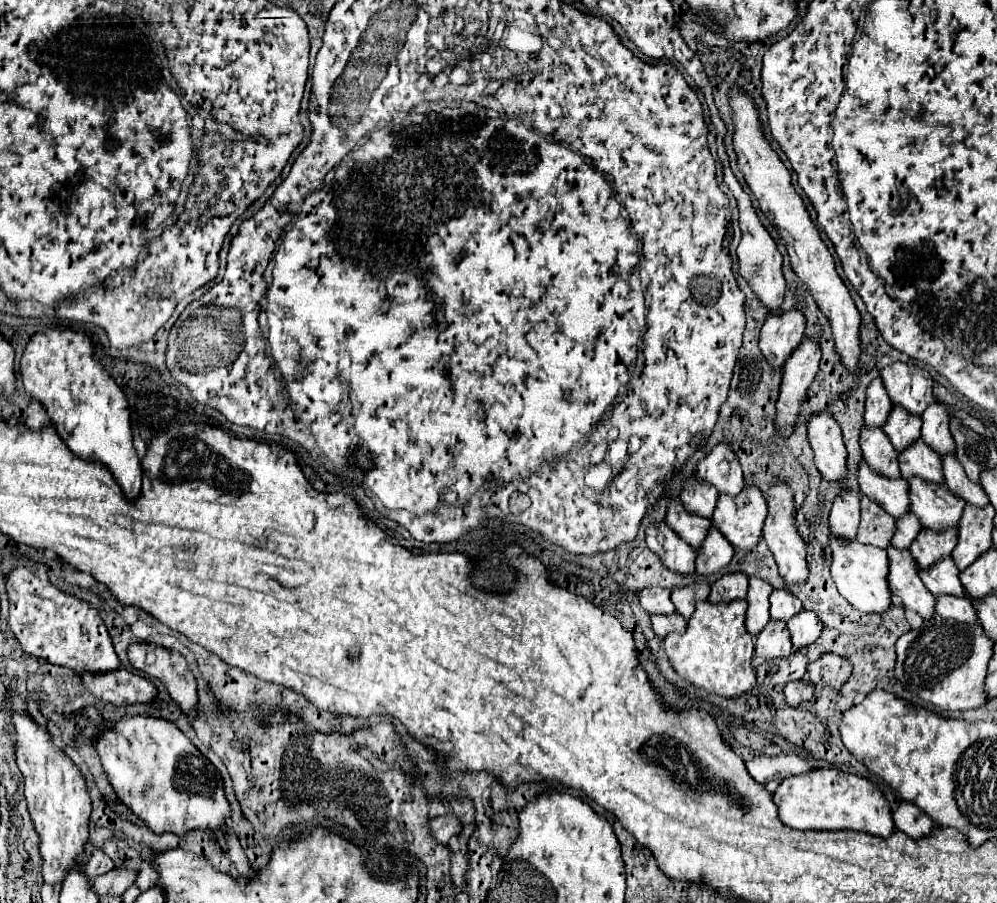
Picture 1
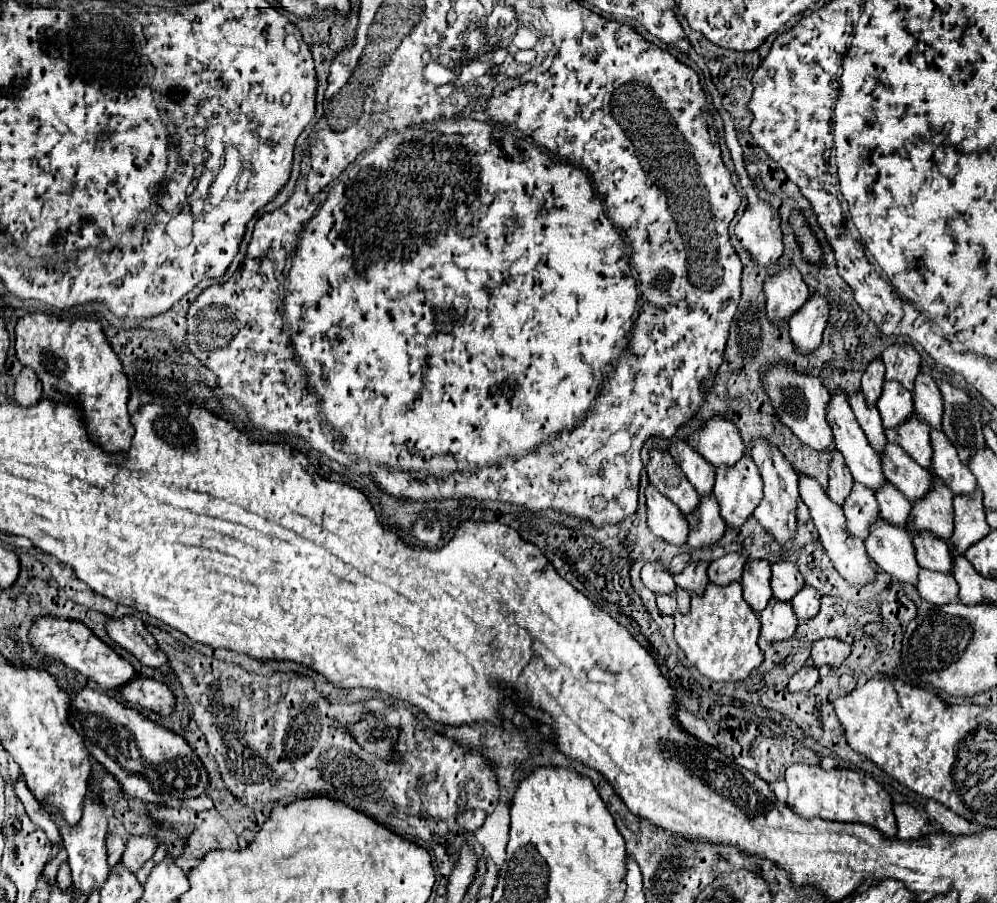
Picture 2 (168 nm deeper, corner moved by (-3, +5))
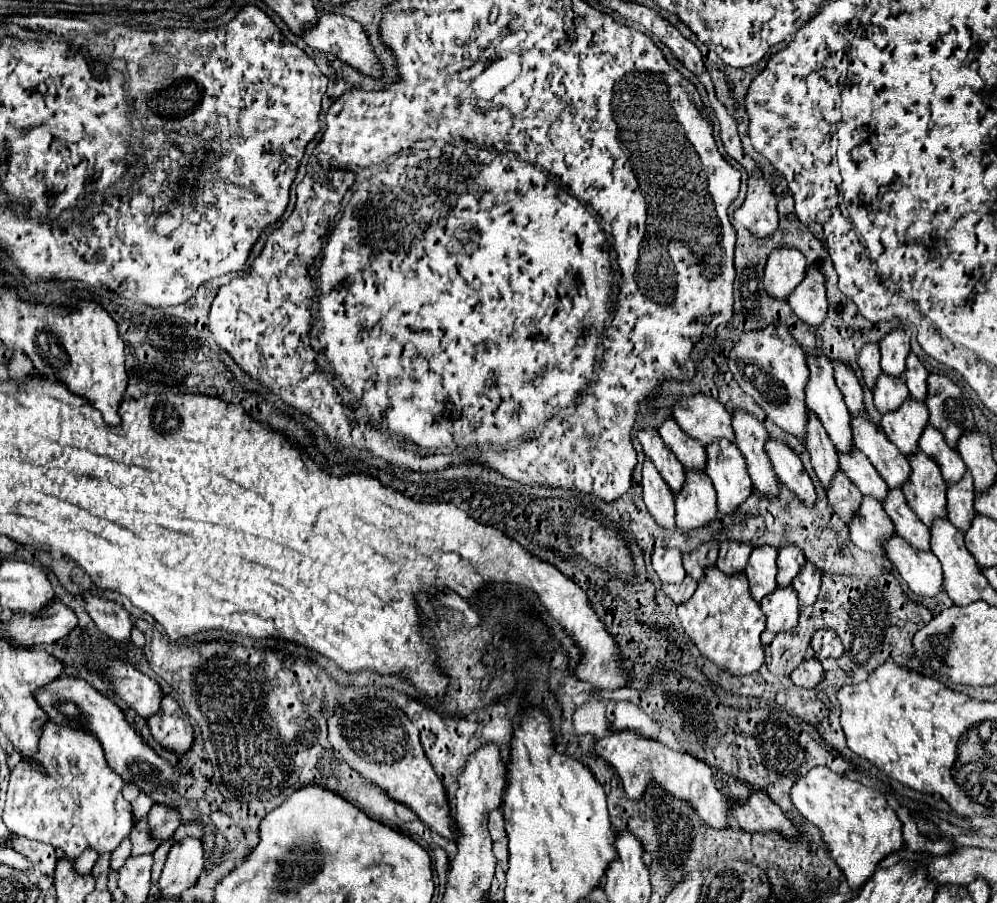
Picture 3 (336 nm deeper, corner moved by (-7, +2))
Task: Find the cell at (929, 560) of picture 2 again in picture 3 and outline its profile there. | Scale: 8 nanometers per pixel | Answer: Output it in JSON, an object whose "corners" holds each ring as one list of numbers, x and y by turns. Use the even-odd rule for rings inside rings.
{"corners":[[889,489,889,497,883,501,883,509,893,521,897,535,901,535,917,549,929,549,929,527,917,521,917,515,909,509,901,489]]}

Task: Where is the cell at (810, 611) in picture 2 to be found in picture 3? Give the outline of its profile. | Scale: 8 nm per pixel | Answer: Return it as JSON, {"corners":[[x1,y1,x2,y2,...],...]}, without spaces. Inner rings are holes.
{"corners":[[805,563,801,567,801,573,797,573,797,579,793,579,793,587,799,595,799,601,805,605,813,605,817,601,819,589,821,589,821,573,813,569,813,563]]}

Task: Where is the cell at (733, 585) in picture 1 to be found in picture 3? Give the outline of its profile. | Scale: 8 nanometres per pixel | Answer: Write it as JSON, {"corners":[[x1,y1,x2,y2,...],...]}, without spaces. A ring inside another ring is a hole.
{"corners":[[725,541,725,543,721,543,721,549,719,549,717,567,723,573,739,573,745,569,751,551,753,551,753,545,749,545,749,543]]}

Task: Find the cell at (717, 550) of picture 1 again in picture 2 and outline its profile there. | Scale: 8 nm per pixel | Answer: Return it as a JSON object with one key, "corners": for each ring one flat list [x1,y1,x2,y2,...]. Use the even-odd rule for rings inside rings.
{"corners":[[715,496,701,498,699,508,685,516,689,522,689,540,691,548,705,548,717,544,725,534,725,522,719,514,719,506]]}

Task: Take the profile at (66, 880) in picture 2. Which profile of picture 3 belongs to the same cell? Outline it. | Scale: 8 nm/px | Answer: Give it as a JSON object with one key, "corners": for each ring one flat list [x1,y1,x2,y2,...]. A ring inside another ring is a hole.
{"corners":[[85,849,85,853,81,857,77,857,77,861,75,861,75,869,79,873,89,873,93,869,95,861,97,861,97,853,93,853,93,849]]}

